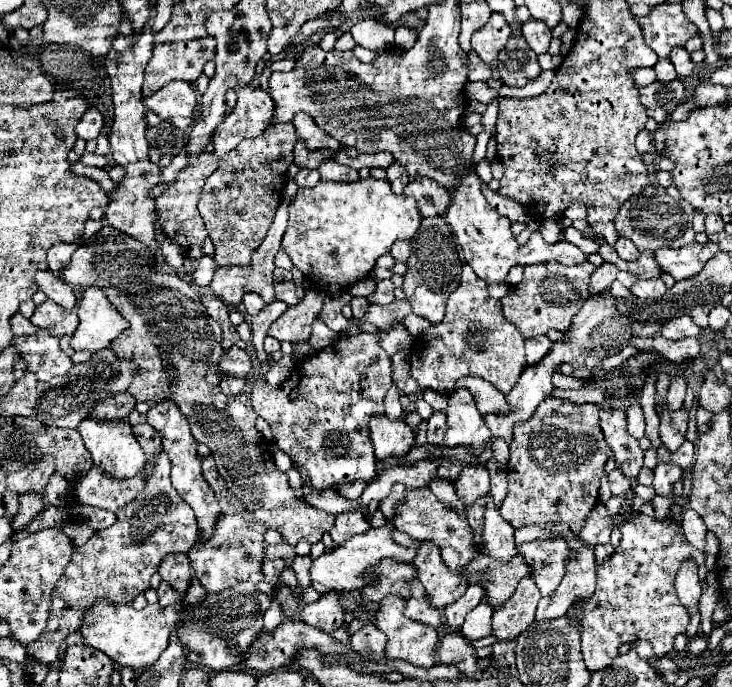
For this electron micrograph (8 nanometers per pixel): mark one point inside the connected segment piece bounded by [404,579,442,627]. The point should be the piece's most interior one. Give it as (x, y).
(417, 608)

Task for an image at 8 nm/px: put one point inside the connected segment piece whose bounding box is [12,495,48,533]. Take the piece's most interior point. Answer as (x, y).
(30, 505)

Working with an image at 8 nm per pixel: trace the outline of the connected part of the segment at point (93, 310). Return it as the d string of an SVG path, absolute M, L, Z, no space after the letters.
M96 285L82 293L78 317L80 325L72 335L72 349L76 351L100 351L108 347L124 329L128 329L128 321Z

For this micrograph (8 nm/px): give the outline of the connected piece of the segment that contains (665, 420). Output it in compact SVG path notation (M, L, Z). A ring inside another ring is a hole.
M664 399L662 411L660 411L660 439L670 453L674 453L686 441L688 413L690 409L684 409L684 407L680 407L678 411L670 411Z

